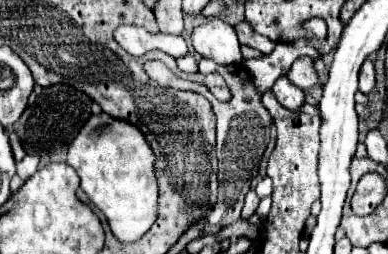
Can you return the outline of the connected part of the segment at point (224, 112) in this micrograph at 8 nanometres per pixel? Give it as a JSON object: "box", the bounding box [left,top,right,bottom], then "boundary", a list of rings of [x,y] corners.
{"box":[144,59,272,227],"boundary":[[[202,59],[200,61],[200,73],[220,73],[226,79],[226,83],[232,91],[232,99],[228,103],[220,103],[206,87],[176,77],[162,61],[148,61],[144,65],[144,71],[148,73],[148,77],[152,81],[156,81],[162,87],[172,87],[172,89],[182,89],[182,91],[190,89],[194,93],[204,95],[210,101],[210,105],[214,109],[214,115],[218,119],[218,123],[216,123],[216,135],[218,135],[216,155],[218,155],[218,167],[220,167],[218,169],[220,189],[218,189],[218,203],[210,211],[208,223],[224,225],[224,227],[232,225],[234,221],[240,219],[240,211],[242,211],[242,205],[244,205],[246,191],[250,189],[250,183],[252,183],[254,175],[258,175],[260,159],[262,159],[264,149],[268,145],[270,125],[272,125],[272,115],[262,105],[262,101],[260,101],[262,95],[258,95],[258,89],[254,87],[254,81],[250,79],[250,73],[246,71],[246,67],[242,67],[242,63],[238,63],[238,65],[218,65],[210,59]]]}

